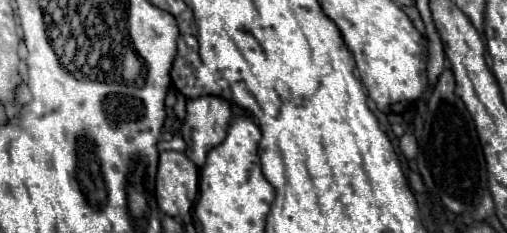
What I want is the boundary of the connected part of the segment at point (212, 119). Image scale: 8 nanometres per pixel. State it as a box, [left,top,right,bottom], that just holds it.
[181,95,231,167]

